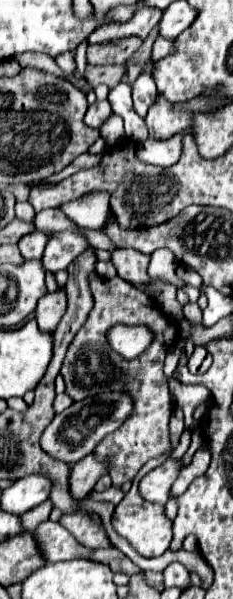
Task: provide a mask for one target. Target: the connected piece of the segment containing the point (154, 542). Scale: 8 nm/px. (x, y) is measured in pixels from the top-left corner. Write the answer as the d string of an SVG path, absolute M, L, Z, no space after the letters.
M164 454L164 456L154 458L140 469L140 472L138 472L132 482L130 490L128 490L128 494L122 498L122 502L114 508L114 514L112 514L112 526L114 526L114 530L116 530L122 538L126 538L126 540L130 542L130 546L132 546L138 554L142 554L142 556L146 556L146 558L148 558L148 556L154 556L154 554L160 556L160 554L164 554L164 552L168 550L168 546L170 546L170 542L172 542L172 522L164 516L164 508L162 508L162 506L150 504L150 502L142 500L142 496L140 496L140 492L138 492L138 485L140 480L150 472L150 470L160 466L168 456L169 454Z

